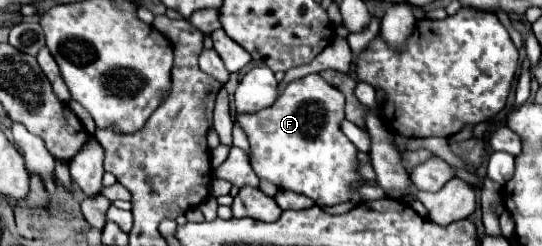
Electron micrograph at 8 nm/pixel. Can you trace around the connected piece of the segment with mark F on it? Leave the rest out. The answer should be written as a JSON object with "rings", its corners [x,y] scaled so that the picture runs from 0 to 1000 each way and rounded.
{"rings":[[[570,301],[533,333],[511,415],[467,463],[437,463],[434,488],[463,585],[463,675],[518,772],[541,772],[581,813],[581,829],[614,837],[644,813],[644,772],[662,748],[670,813],[707,805],[699,748],[673,748],[659,691],[659,602],[637,561],[625,504],[637,480],[637,390],[600,333],[589,301]]]}

